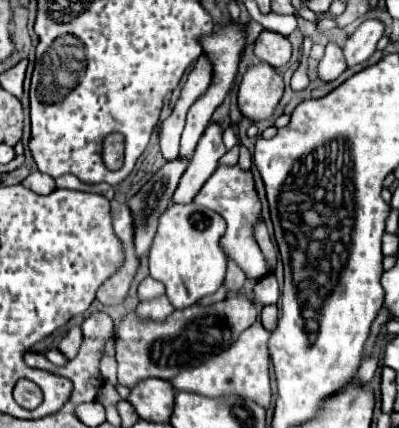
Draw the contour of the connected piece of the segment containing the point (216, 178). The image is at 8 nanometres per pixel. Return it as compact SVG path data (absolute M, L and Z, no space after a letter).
M219 166L211 174L211 178L203 184L203 188L199 190L199 194L195 196L193 202L201 204L209 210L215 210L217 214L221 214L225 218L227 232L221 238L221 246L223 246L225 254L239 264L239 268L245 272L247 278L259 280L259 278L263 278L265 274L271 272L271 266L267 264L261 248L253 240L253 228L255 228L255 222L261 216L261 202L259 202L251 172L245 172L239 166L231 166L231 168L229 166Z

